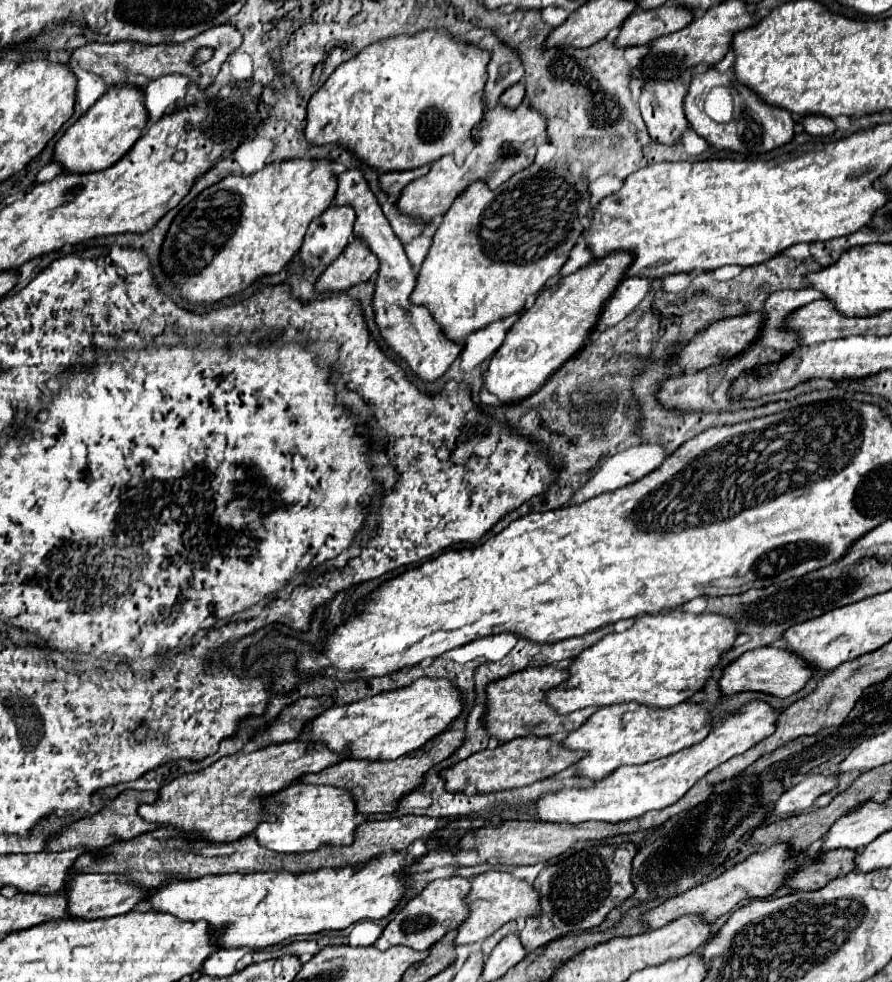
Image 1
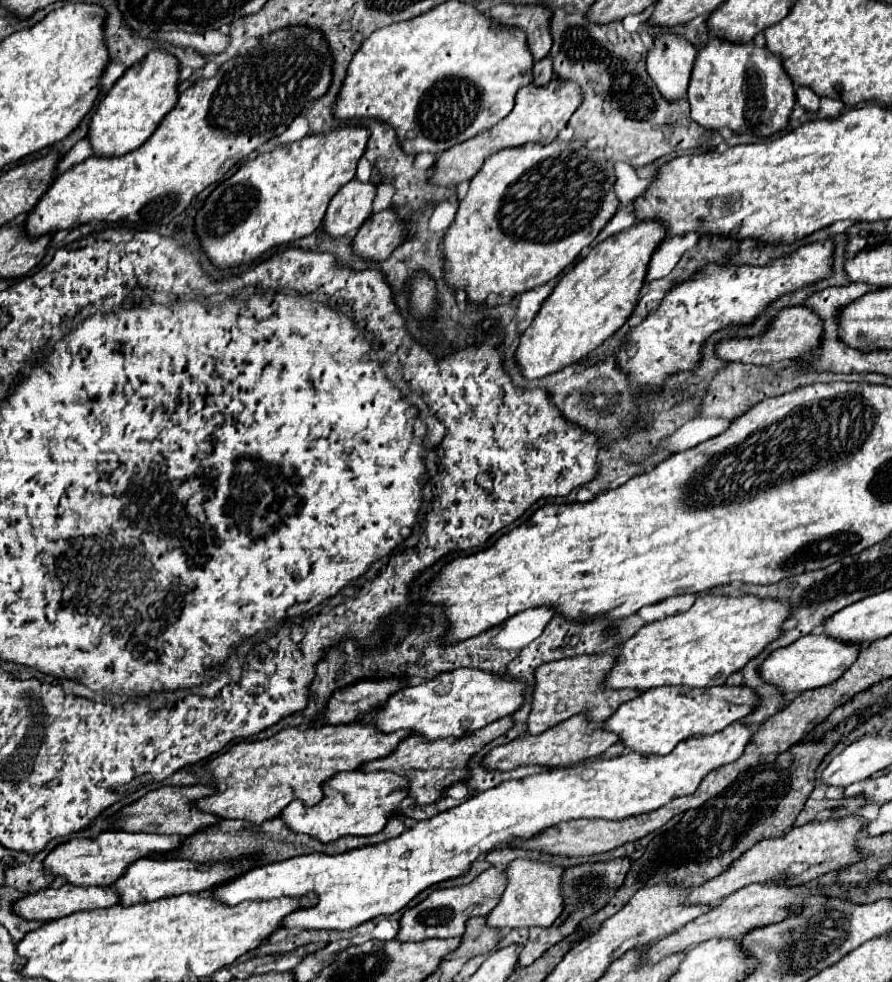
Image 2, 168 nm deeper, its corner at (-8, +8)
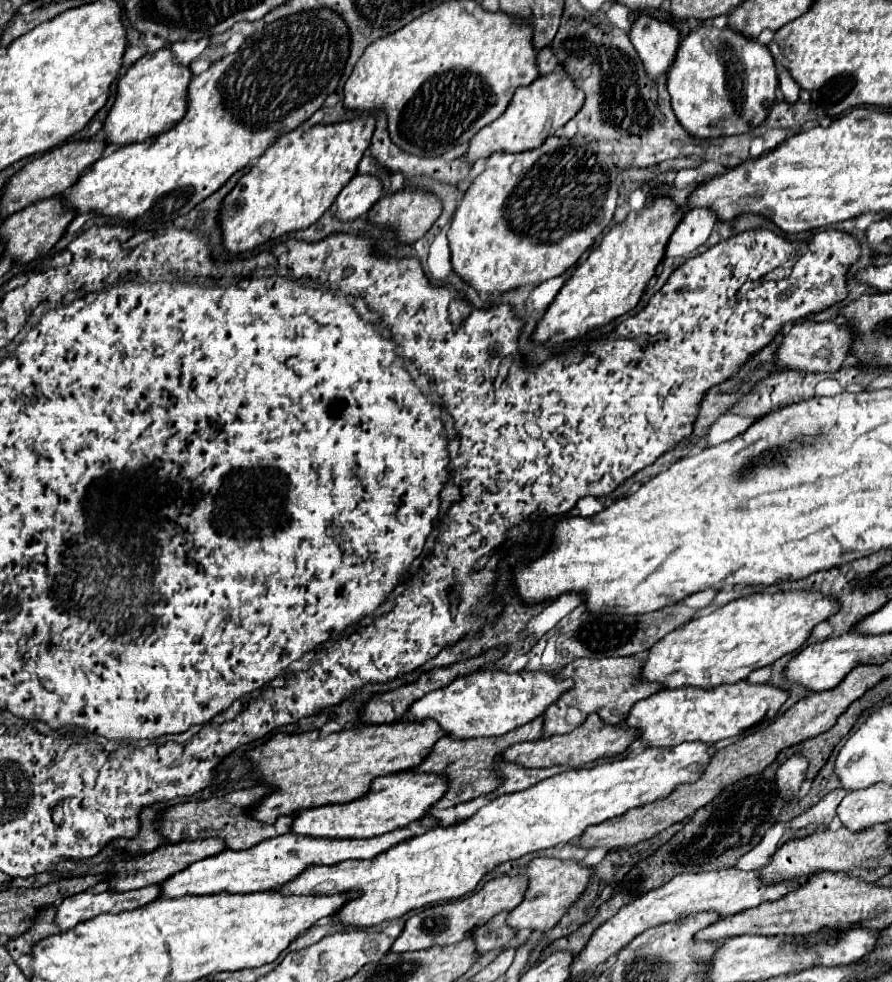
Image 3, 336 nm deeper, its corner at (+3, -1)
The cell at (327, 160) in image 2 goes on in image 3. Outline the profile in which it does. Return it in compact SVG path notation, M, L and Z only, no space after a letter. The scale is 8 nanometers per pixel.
M373 116L337 124L295 128L279 136L257 164L225 196L221 206L223 244L231 254L241 254L287 232L305 230L331 208L343 186L357 174L363 152L375 130Z

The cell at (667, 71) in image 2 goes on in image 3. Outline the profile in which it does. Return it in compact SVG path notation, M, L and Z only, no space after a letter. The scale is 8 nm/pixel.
M639 14L631 24L629 38L639 52L649 78L657 80L659 74L667 72L679 48L679 32L671 22Z

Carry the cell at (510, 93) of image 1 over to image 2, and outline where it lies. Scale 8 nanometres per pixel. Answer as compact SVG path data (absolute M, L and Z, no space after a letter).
M548 57L534 63L534 67L532 67L532 85L542 87L548 81L552 81L552 77L554 77L552 75L552 61L548 61Z

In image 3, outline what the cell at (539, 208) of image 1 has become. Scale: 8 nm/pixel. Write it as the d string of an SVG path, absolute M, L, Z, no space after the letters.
M581 134L573 138L549 136L543 146L519 154L519 176L515 166L517 154L491 154L485 172L481 172L467 188L447 232L453 270L479 294L507 292L525 284L541 284L567 272L611 224L617 208L617 162L613 154L601 152L593 138Z

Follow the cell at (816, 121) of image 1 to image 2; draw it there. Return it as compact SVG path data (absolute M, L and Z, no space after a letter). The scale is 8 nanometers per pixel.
M798 87L798 89L796 89L796 99L798 99L798 103L800 103L806 111L818 113L818 109L820 109L820 97L818 97L812 89L808 89L808 87Z

